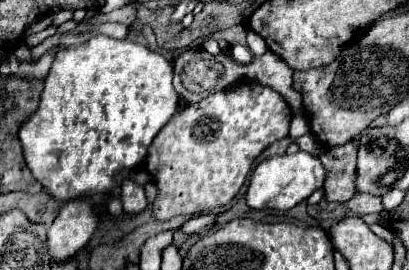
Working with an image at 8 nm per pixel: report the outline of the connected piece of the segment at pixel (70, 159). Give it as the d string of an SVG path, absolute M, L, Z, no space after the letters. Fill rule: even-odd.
M93 35L77 47L61 49L53 59L49 75L45 77L37 113L19 131L23 155L33 177L57 201L71 201L111 191L111 187L115 187L115 173L139 167L147 157L147 147L155 135L177 111L179 95L175 93L171 79L173 67L169 61L141 43L127 39Z

